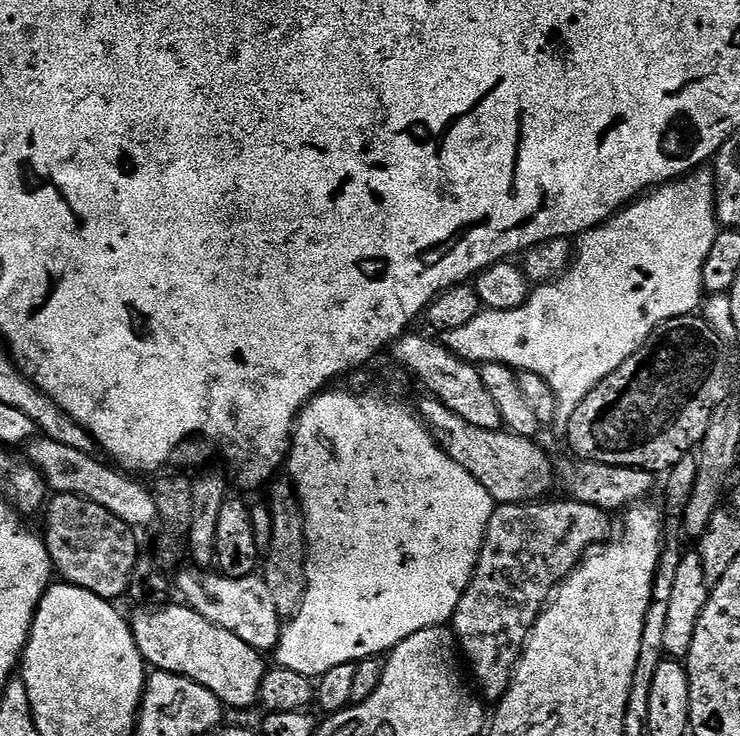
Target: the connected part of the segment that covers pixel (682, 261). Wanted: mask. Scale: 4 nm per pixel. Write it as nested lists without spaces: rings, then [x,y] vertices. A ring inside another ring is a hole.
[[[697,170],[687,176],[653,188],[639,200],[620,209],[605,224],[579,237],[572,267],[550,284],[541,284],[521,306],[509,312],[482,310],[474,322],[443,333],[442,342],[456,356],[477,366],[507,364],[513,370],[538,374],[554,390],[561,405],[575,406],[601,384],[626,358],[630,358],[648,337],[667,320],[693,315],[705,295],[702,266],[718,231],[716,181],[711,171]]]

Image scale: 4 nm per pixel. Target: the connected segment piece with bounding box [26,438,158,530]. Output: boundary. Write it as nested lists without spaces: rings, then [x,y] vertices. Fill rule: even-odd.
[[[37,438],[27,445],[27,463],[31,464],[44,476],[44,483],[53,493],[78,495],[90,502],[104,506],[122,522],[131,524],[136,530],[142,530],[147,524],[156,524],[156,497],[139,484],[139,479],[117,470],[107,468],[97,457],[88,452],[73,450],[70,446],[62,446],[62,442],[54,442],[47,438]],[[124,475],[124,476],[123,476]],[[132,479],[132,480],[131,480]]]

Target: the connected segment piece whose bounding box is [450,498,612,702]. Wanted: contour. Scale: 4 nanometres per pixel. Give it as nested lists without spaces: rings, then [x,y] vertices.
[[[571,498],[552,499],[497,507],[484,535],[476,573],[450,621],[459,651],[468,659],[485,701],[499,702],[508,695],[520,653],[554,589],[585,556],[609,539],[609,513]]]

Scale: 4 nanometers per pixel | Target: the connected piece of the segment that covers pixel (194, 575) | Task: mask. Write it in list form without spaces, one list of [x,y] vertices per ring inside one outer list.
[[[191,570],[192,572],[177,571],[174,576],[174,588],[178,593],[179,599],[193,608],[202,618],[210,618],[214,626],[222,626],[222,630],[230,630],[230,634],[238,634],[246,646],[256,649],[261,654],[275,653],[276,648],[280,645],[280,633],[282,631],[282,617],[278,614],[277,608],[274,607],[274,601],[270,594],[269,588],[266,587],[263,575],[247,576],[246,578],[230,578],[223,574],[208,576],[207,571]]]

